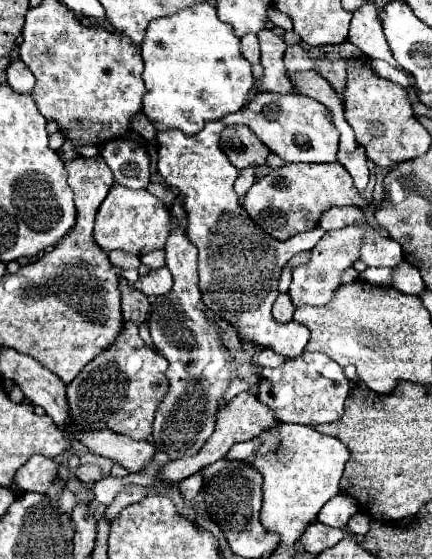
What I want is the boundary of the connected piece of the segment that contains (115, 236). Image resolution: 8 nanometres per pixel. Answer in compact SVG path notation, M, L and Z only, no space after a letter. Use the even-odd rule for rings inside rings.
M113 185L105 201L101 203L95 219L95 243L103 251L113 251L113 249L123 249L127 253L133 253L137 257L163 249L165 239L169 235L169 209L161 199L151 195L145 189L127 189L123 185Z

